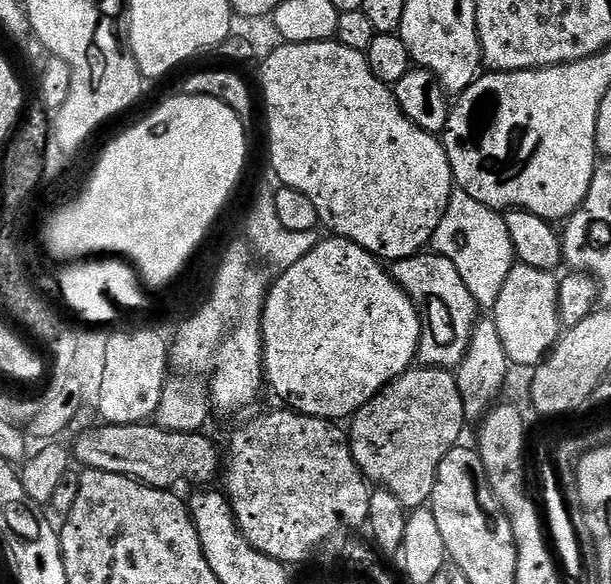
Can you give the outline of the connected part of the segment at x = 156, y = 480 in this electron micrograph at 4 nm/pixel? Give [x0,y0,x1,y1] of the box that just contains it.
[70,422,222,491]

